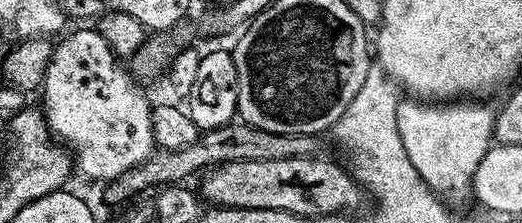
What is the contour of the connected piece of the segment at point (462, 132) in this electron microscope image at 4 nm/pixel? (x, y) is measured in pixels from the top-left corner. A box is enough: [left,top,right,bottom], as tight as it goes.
[397,98,494,201]

